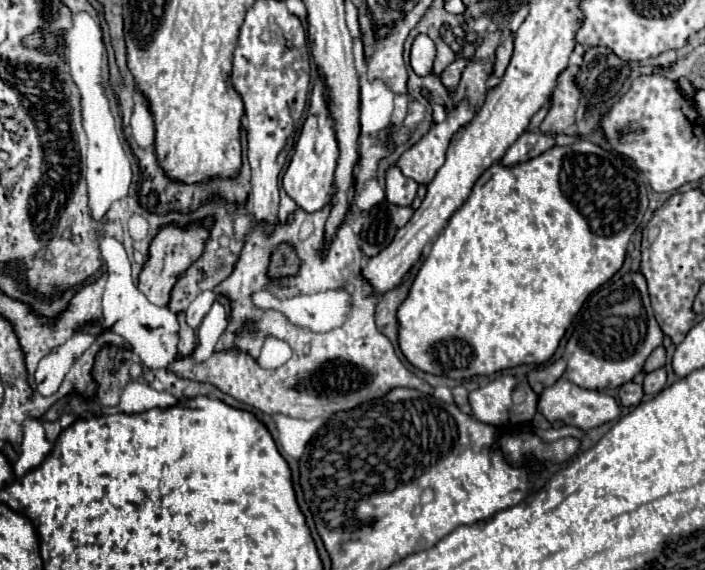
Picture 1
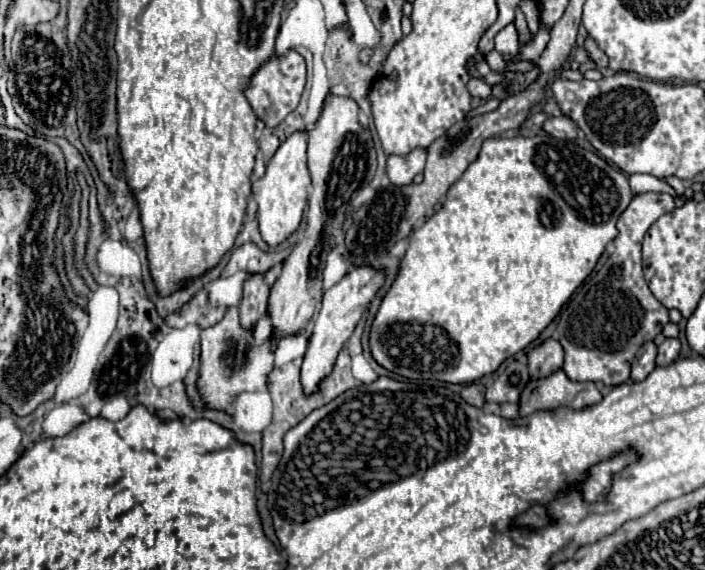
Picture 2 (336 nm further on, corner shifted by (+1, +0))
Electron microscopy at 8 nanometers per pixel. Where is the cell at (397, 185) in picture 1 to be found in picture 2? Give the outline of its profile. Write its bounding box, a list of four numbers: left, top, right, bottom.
[387,149,425,185]

